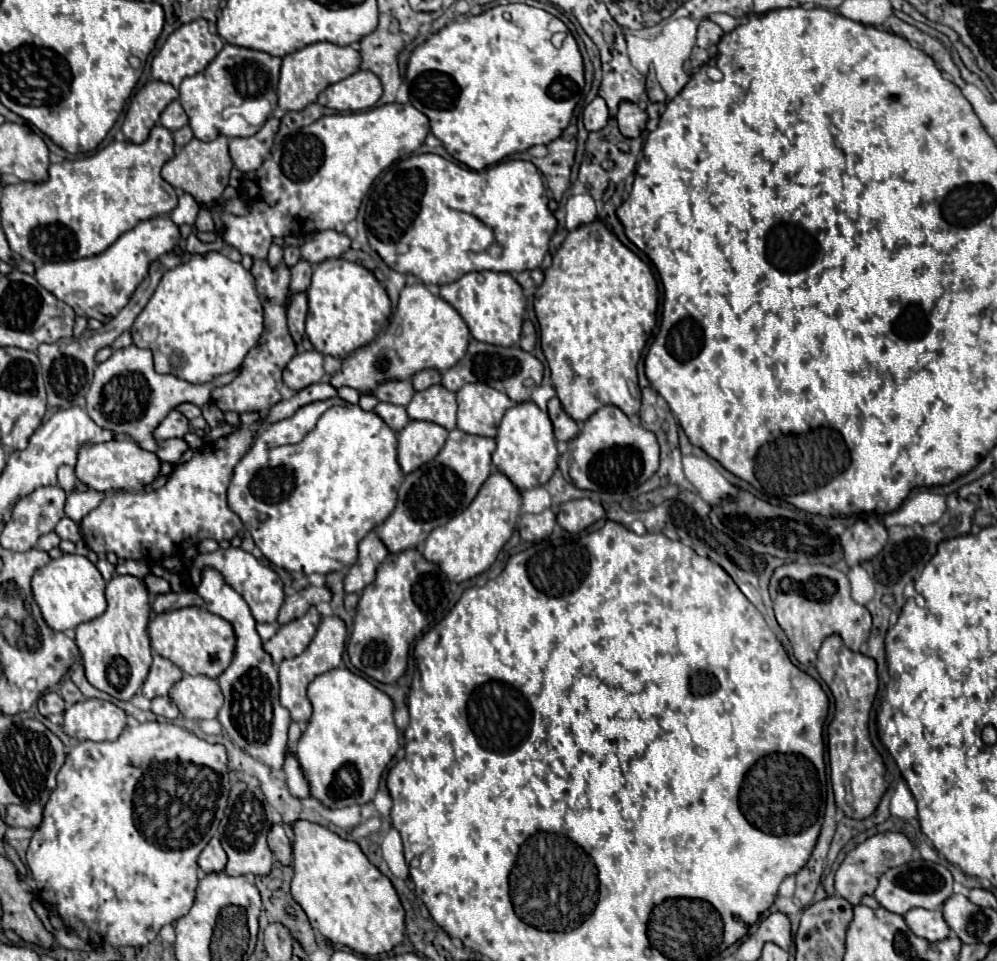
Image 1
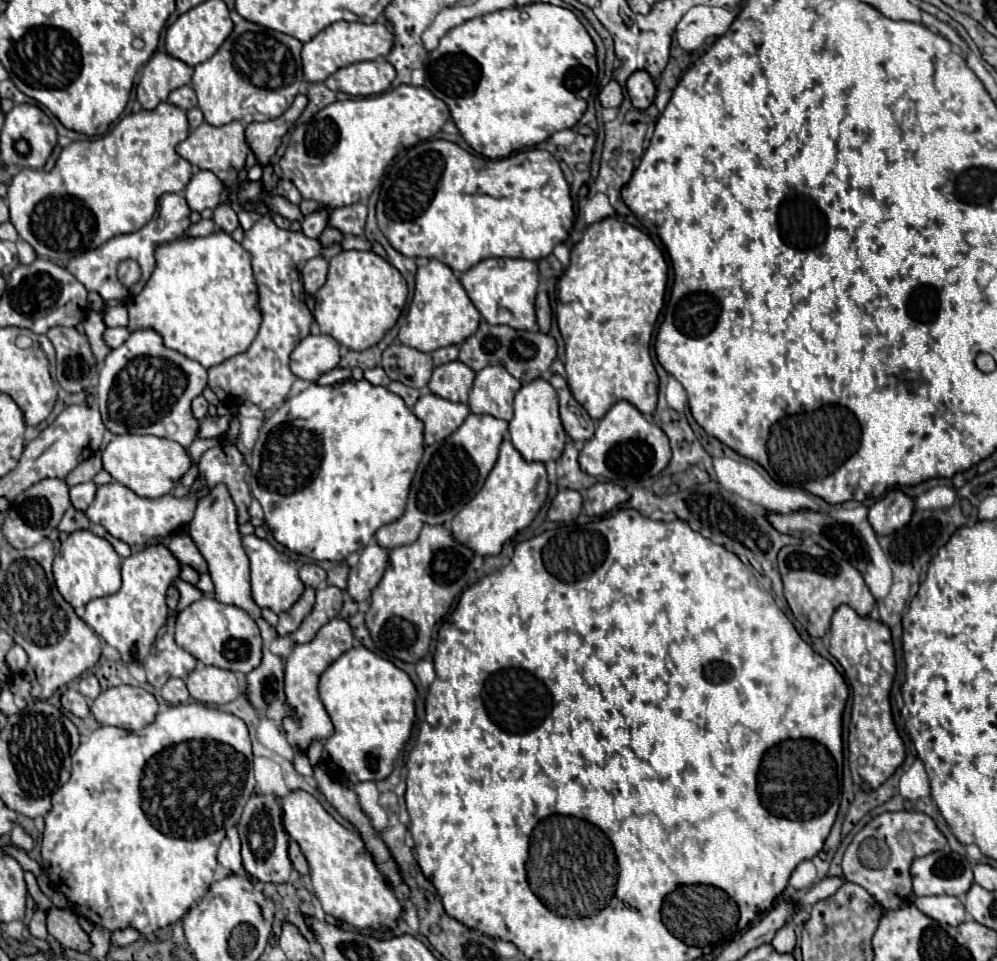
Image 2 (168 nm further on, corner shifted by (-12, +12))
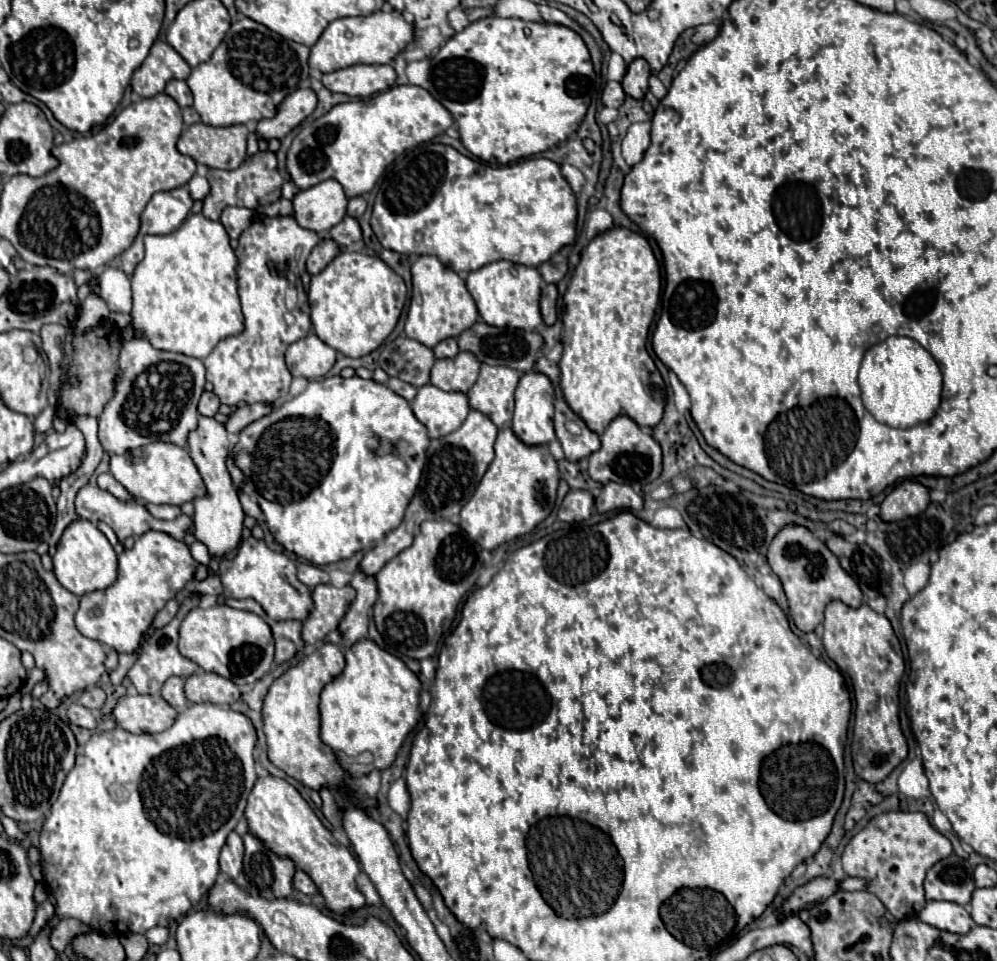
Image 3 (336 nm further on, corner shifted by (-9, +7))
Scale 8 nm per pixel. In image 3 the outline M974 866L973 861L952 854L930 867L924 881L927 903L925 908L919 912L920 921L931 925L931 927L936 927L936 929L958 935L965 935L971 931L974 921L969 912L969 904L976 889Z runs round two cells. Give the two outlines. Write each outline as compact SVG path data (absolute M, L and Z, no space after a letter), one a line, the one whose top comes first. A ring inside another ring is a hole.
M956 854L934 863L924 881L926 901L951 901L969 907L976 889L975 863Z
M928 901L918 918L931 927L958 935L969 933L974 926L969 907L951 901Z

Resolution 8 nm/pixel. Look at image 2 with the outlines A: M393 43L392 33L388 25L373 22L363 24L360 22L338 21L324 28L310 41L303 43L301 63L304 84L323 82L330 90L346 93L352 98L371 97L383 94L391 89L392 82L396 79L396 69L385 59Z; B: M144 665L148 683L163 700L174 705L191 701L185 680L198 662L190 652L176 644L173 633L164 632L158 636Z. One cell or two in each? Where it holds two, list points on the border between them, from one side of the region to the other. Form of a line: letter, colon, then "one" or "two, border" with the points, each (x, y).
A: two, border (384, 57), (378, 56), (374, 59), (356, 61), (340, 67), (323, 83)
B: two, border (184, 681), (179, 677), (170, 677), (158, 692)

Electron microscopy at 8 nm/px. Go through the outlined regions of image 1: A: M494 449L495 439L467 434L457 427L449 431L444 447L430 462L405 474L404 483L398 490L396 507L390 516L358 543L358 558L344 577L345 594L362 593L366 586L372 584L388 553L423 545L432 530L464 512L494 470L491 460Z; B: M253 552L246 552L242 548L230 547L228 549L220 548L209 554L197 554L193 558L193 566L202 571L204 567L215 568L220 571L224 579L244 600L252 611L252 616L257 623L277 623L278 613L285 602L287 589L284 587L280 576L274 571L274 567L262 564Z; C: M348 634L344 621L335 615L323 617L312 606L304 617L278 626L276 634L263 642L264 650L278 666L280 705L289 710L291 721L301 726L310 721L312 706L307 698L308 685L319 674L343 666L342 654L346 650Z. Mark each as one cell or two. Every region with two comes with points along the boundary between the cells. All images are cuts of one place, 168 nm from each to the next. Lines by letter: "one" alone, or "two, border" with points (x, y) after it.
A: two, border (372, 531), (380, 541), (388, 552)
B: one
C: two, border (323, 617), (307, 646), (294, 657), (284, 659), (278, 666)

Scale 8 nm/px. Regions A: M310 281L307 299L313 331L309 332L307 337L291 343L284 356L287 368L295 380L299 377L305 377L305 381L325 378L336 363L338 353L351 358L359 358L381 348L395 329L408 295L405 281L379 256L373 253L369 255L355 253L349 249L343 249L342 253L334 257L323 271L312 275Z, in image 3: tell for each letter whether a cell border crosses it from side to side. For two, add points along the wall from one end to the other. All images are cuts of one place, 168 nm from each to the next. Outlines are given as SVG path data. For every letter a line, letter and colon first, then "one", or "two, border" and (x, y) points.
A: two, border (312, 331), (325, 342), (338, 352)

